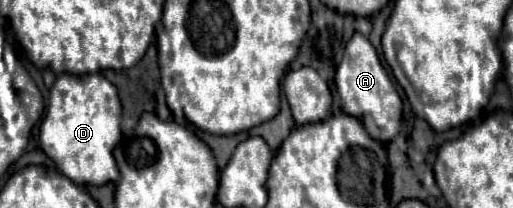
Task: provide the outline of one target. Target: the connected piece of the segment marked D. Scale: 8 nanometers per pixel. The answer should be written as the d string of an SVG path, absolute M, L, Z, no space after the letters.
M62 74L50 88L48 112L40 124L40 148L54 160L58 170L76 184L116 182L118 170L112 150L120 142L120 98L102 74L76 78Z

